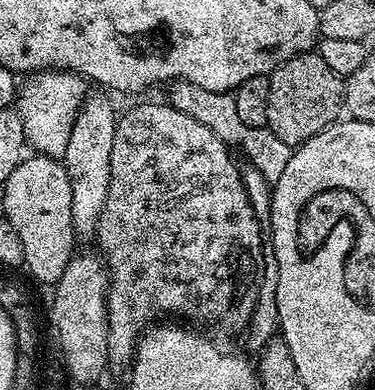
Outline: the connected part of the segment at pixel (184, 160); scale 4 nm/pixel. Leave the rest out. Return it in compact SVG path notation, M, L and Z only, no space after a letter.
M144 102L124 115L119 115L114 132L113 151L110 152L109 195L102 208L100 222L95 231L94 242L100 245L99 253L108 269L107 318L108 335L112 342L128 342L136 334L136 326L144 318L152 318L156 310L180 310L180 314L196 314L196 318L220 318L224 326L240 326L244 318L253 321L256 314L256 301L260 298L260 265L266 262L266 238L254 216L254 208L247 198L246 188L240 179L239 165L233 151L225 142L218 140L206 124L198 124L194 116L178 112L170 104Z

